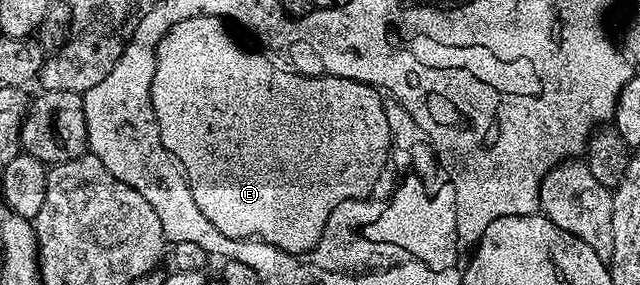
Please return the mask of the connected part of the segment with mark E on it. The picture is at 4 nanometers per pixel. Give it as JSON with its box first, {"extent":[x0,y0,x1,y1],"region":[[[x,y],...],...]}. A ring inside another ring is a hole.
{"extent":[150,16,392,252],"region":[[[197,16],[187,18],[184,22],[176,22],[176,26],[172,26],[168,34],[164,34],[156,50],[156,74],[152,74],[150,91],[152,110],[160,126],[160,138],[167,150],[182,164],[186,181],[190,183],[192,198],[196,206],[200,206],[200,214],[204,214],[204,218],[208,218],[208,222],[212,222],[212,226],[216,226],[220,234],[228,234],[228,238],[233,240],[263,240],[285,252],[308,250],[320,238],[324,222],[328,222],[327,213],[331,206],[340,206],[340,202],[345,200],[361,198],[373,186],[374,178],[387,171],[386,159],[390,156],[392,138],[386,133],[386,116],[382,116],[382,104],[378,104],[378,96],[371,92],[370,84],[343,76],[303,76],[302,73],[285,67],[277,68],[269,60],[269,55],[241,48],[226,28],[229,28],[227,21],[221,16]]]}

